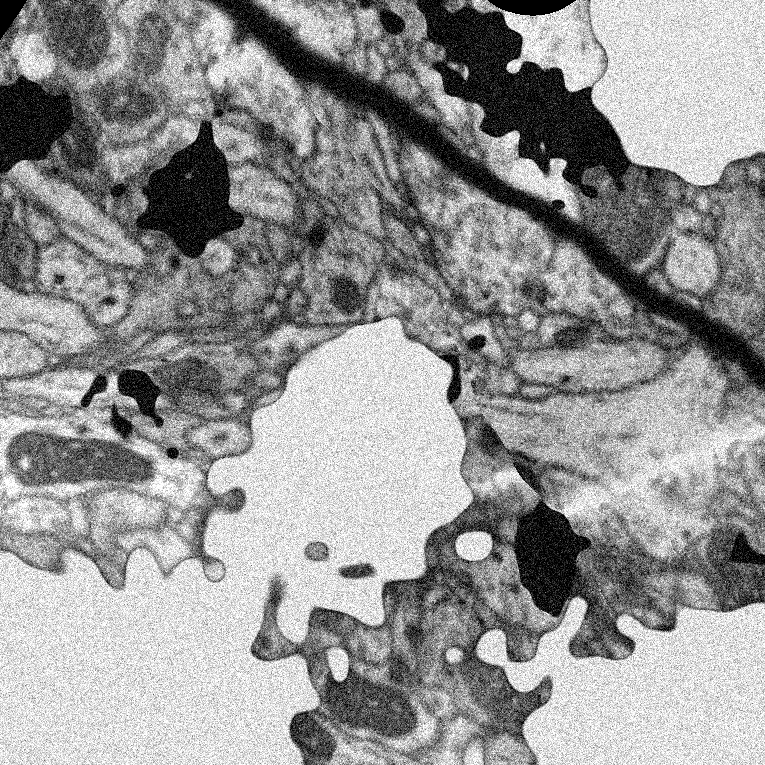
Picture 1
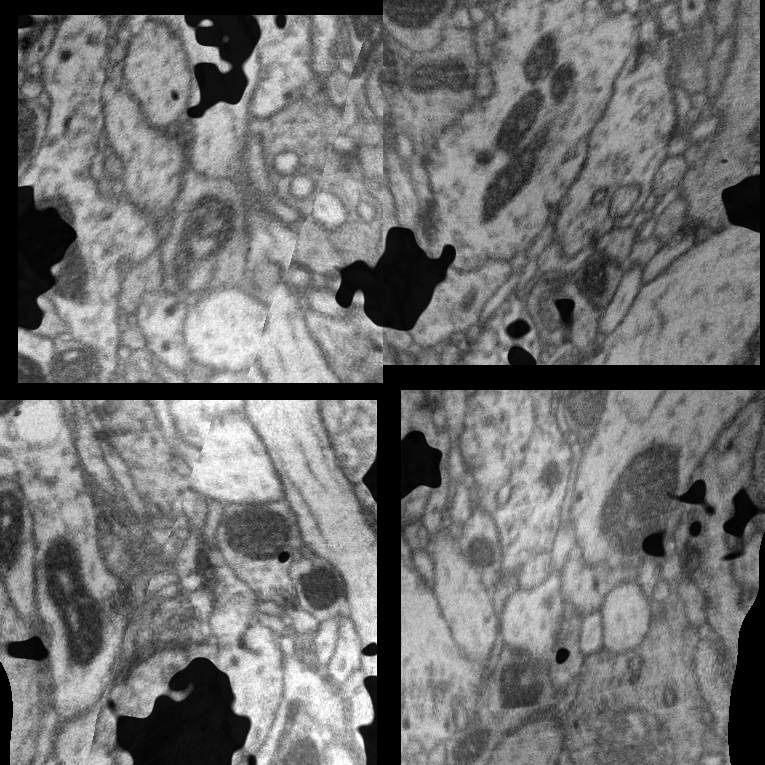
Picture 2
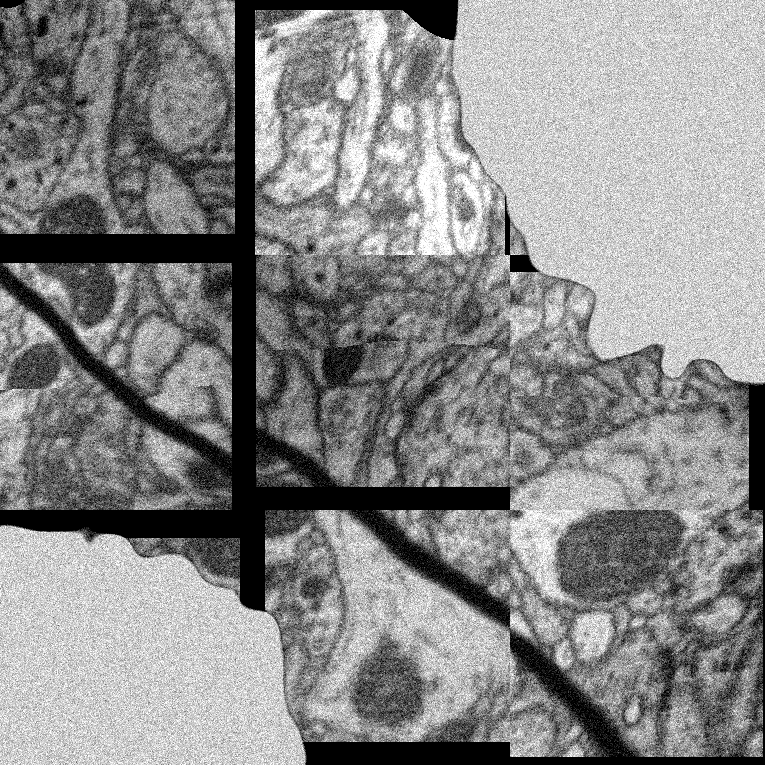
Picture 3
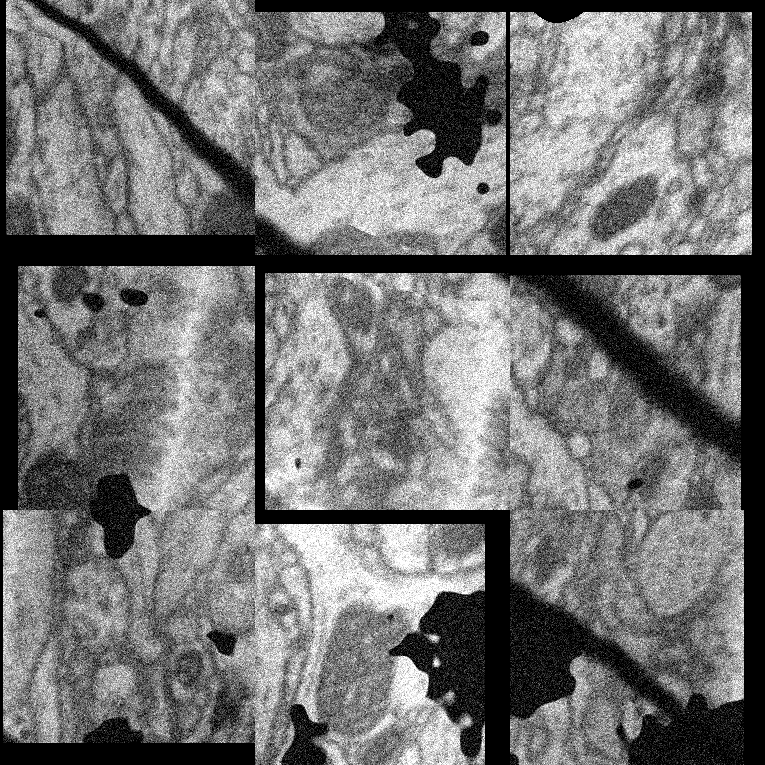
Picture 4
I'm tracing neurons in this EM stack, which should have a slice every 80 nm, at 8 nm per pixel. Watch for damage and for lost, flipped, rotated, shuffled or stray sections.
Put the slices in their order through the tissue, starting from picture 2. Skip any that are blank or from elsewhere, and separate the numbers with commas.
2, 1, 3, 4

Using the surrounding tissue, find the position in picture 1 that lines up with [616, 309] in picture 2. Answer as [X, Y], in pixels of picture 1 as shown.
[456, 115]

